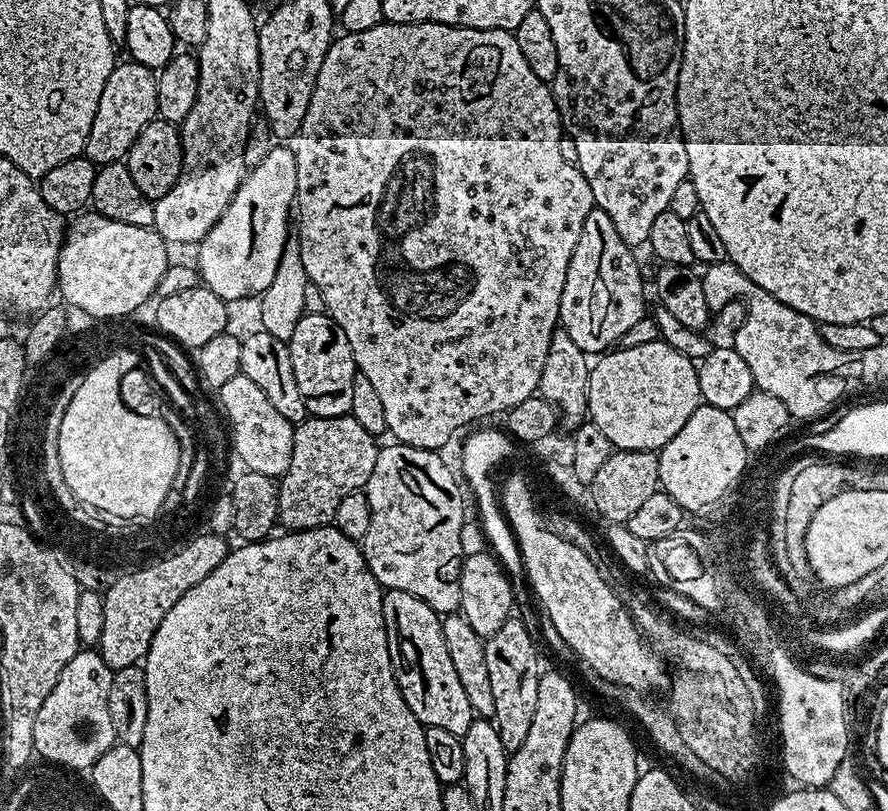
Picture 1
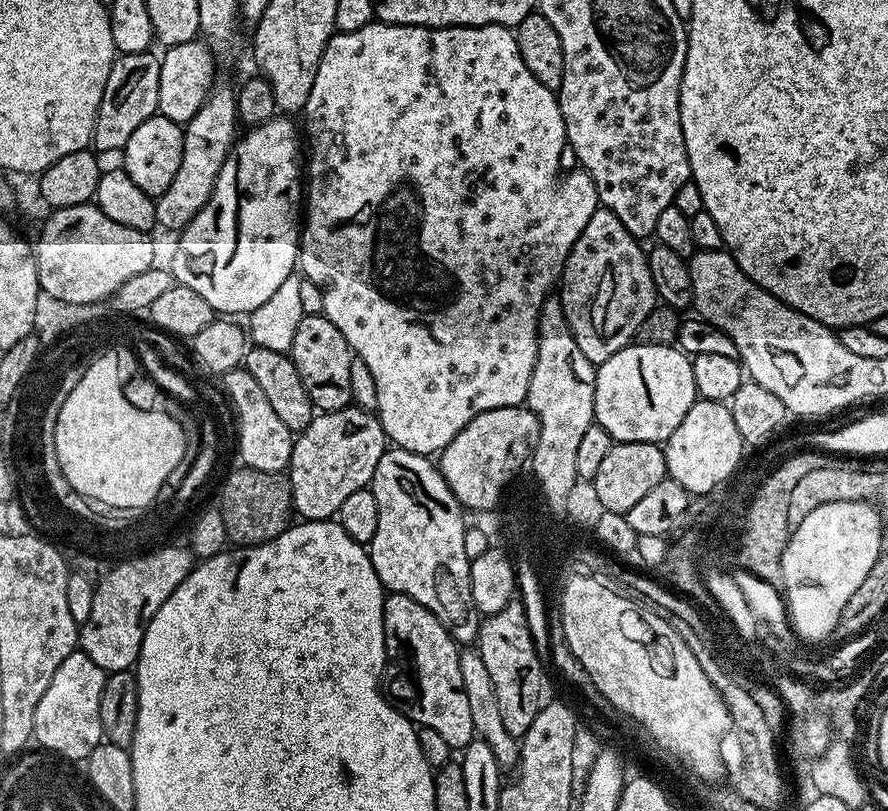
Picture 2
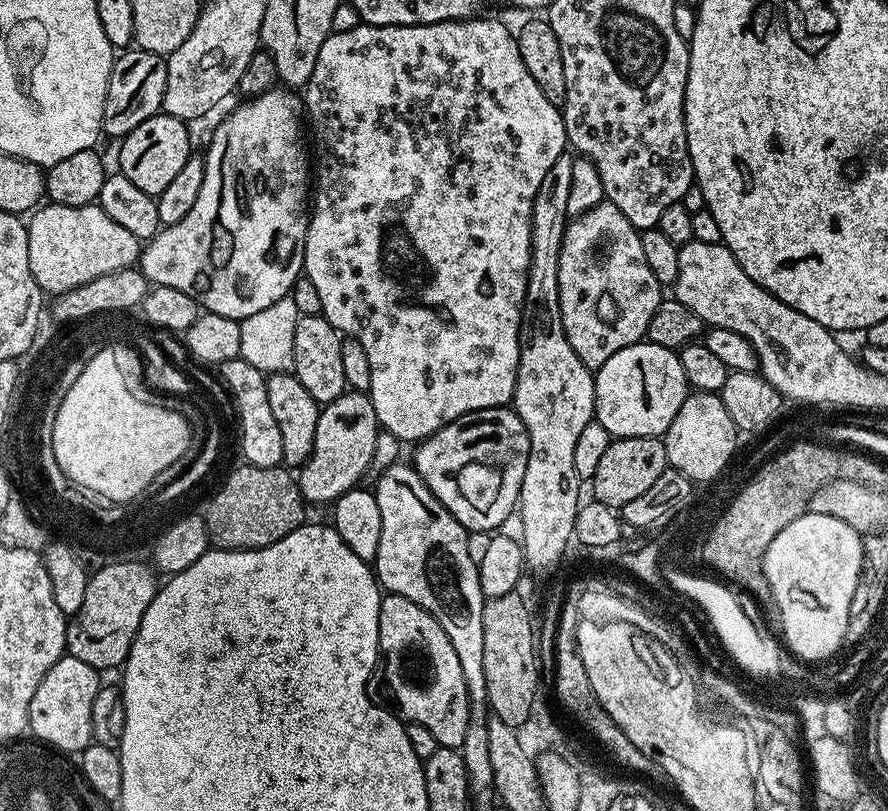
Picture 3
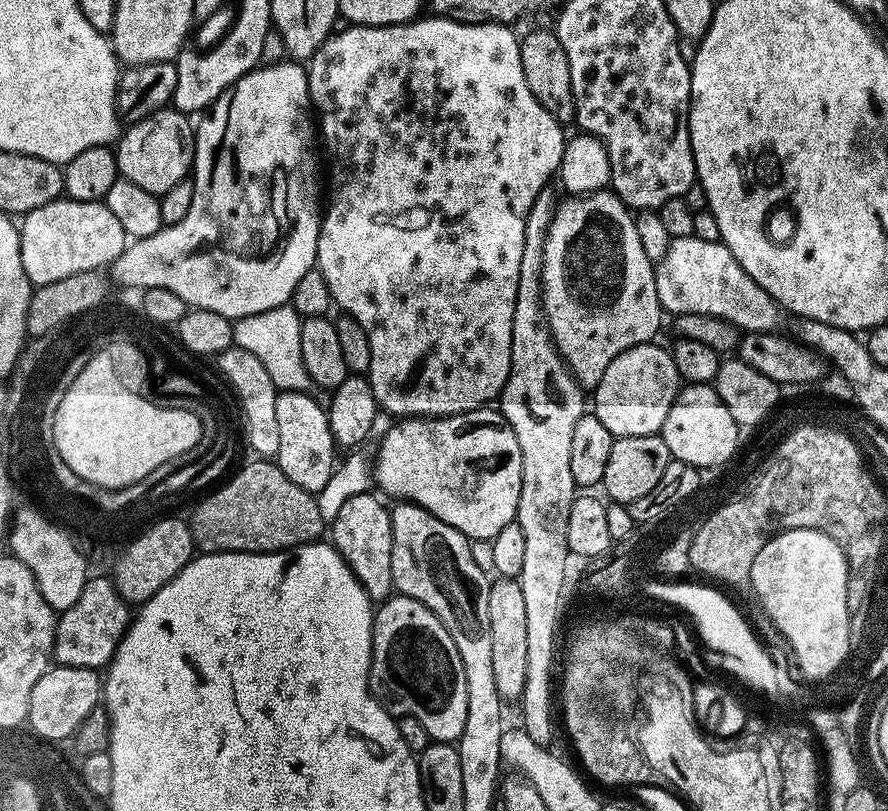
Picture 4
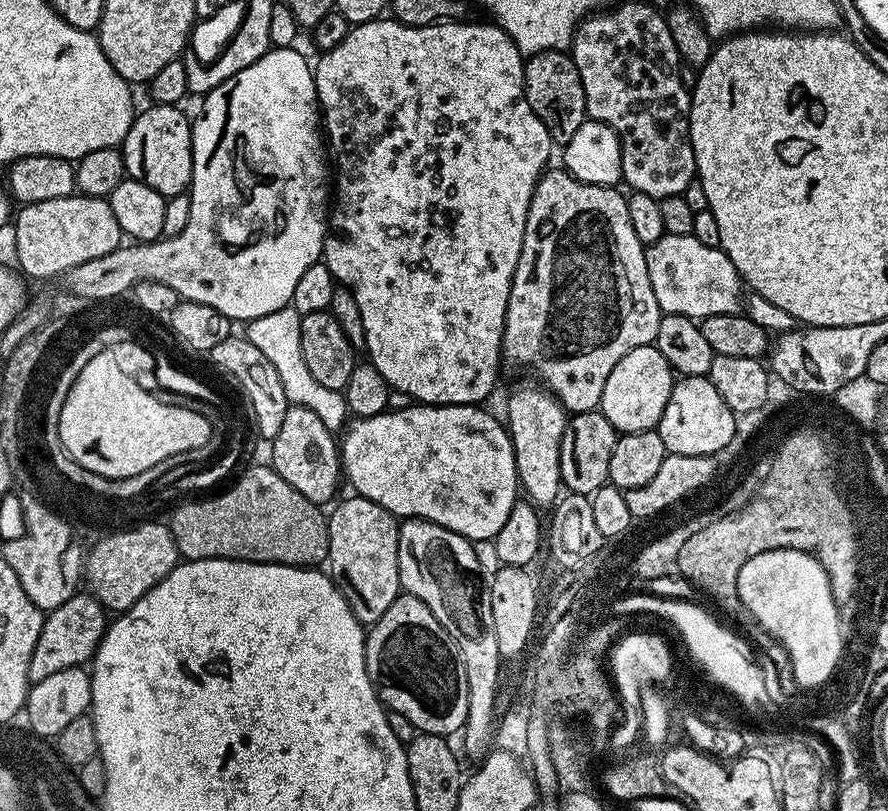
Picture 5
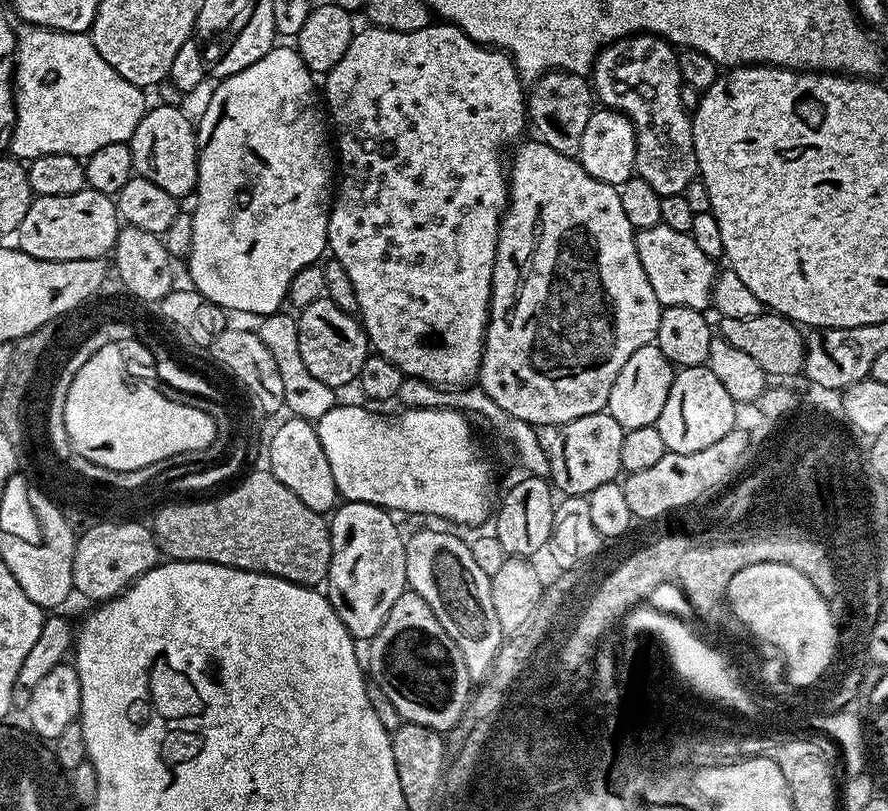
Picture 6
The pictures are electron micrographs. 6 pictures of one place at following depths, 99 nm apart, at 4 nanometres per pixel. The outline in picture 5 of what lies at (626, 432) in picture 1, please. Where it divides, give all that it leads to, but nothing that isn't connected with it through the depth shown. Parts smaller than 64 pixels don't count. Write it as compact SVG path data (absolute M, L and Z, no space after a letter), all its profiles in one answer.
M652 345L638 346L610 370L610 378L606 378L606 390L602 390L599 411L604 413L604 417L609 420L617 433L625 432L647 432L655 429L659 425L662 414L666 410L666 402L672 393L674 383L674 373L672 367L662 358L662 354Z

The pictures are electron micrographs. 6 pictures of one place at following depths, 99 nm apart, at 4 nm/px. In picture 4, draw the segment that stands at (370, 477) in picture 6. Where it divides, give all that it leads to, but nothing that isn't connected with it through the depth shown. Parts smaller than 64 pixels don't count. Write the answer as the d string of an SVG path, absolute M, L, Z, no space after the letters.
M485 406L475 408L462 414L453 416L414 416L411 418L400 418L393 423L391 430L378 441L378 450L374 452L374 484L385 497L397 496L395 499L400 502L411 502L430 510L434 518L446 522L446 526L454 526L469 541L491 540L500 533L502 526L513 523L518 510L518 498L522 494L522 450L518 447L518 437L514 430L506 422L506 418L495 407Z

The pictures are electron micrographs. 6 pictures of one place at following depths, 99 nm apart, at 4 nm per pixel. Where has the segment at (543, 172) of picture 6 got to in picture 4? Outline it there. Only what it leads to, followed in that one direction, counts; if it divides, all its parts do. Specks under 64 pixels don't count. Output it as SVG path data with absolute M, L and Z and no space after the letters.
M611 190L589 192L587 196L572 194L567 198L569 200L561 199L557 203L556 210L552 214L552 221L548 227L548 233L544 239L540 302L544 306L544 319L548 321L548 329L552 332L552 340L556 344L556 349L560 352L560 357L568 363L572 376L580 383L581 388L595 390L598 382L602 382L602 374L606 374L606 366L610 366L610 362L614 362L614 358L618 358L618 354L622 354L639 344L646 344L657 339L656 331L660 328L662 309L658 298L654 262L650 258L646 258L646 254L642 250L642 241L638 239L636 221L630 209Z

